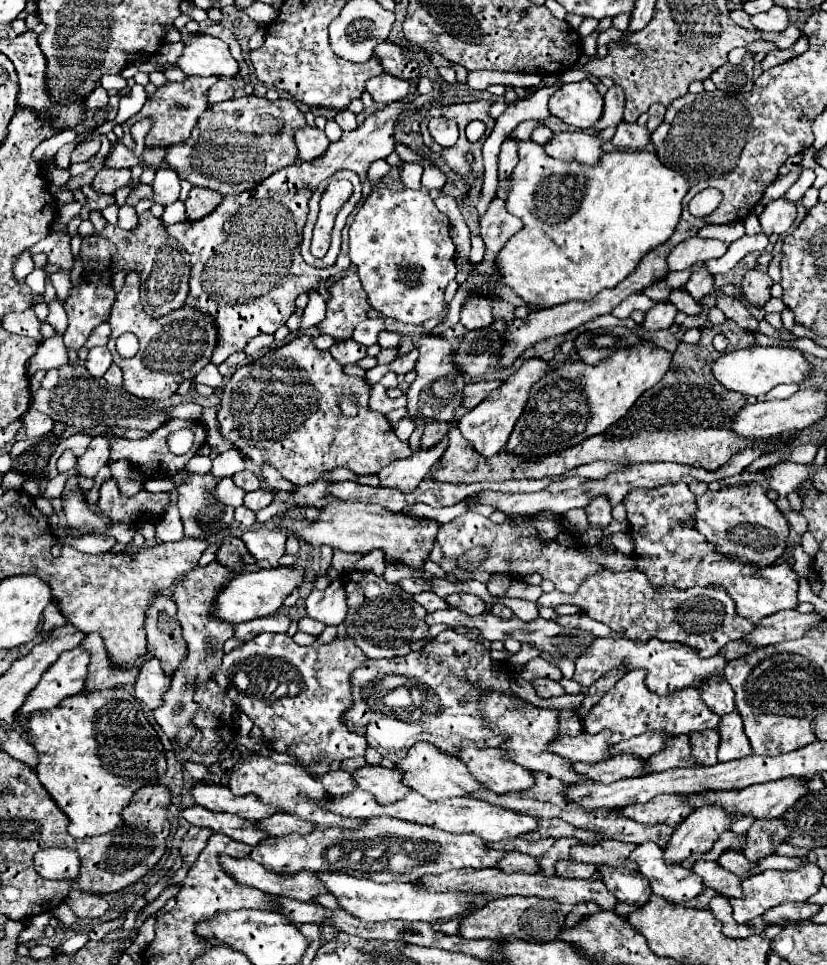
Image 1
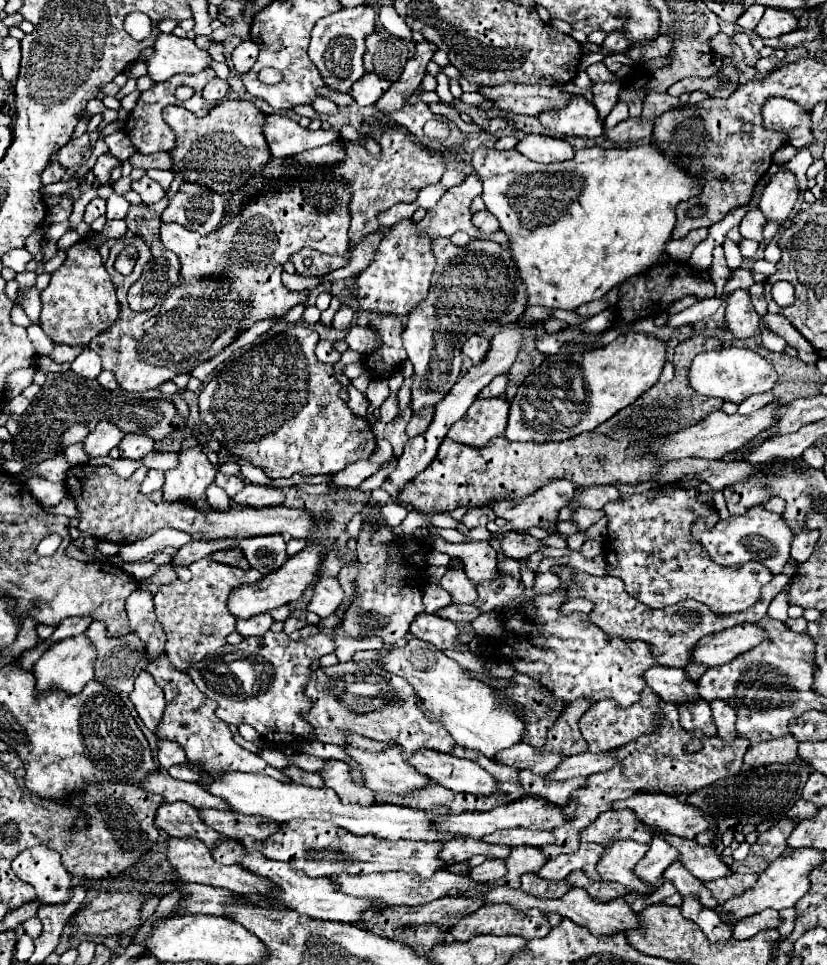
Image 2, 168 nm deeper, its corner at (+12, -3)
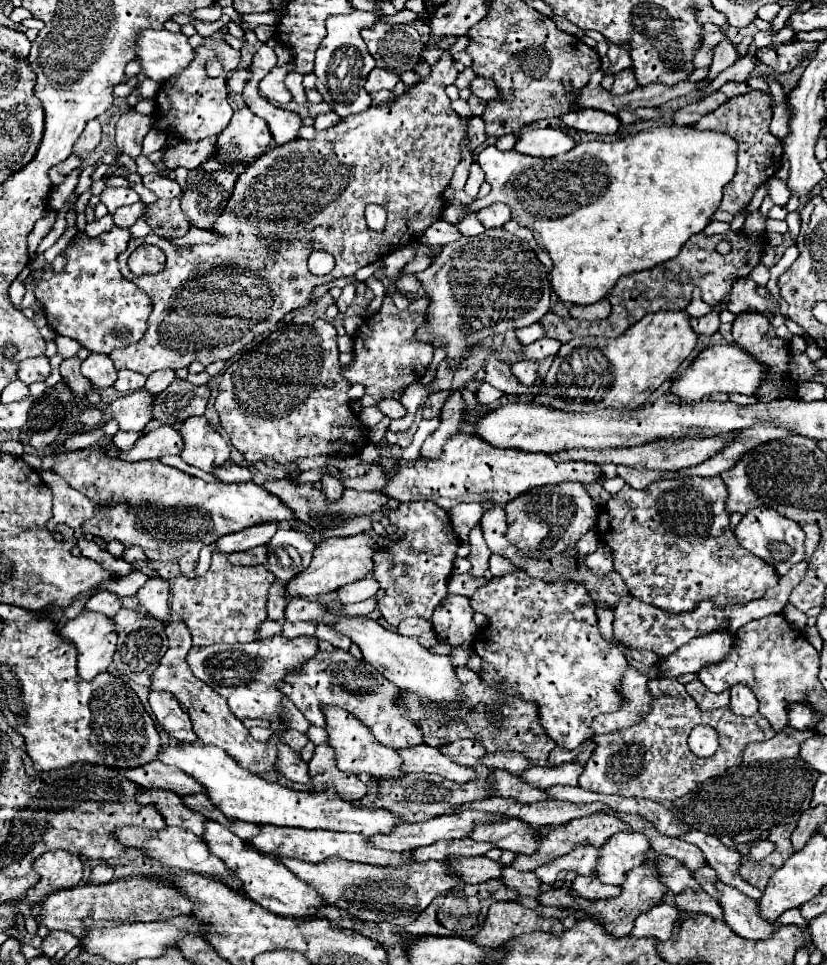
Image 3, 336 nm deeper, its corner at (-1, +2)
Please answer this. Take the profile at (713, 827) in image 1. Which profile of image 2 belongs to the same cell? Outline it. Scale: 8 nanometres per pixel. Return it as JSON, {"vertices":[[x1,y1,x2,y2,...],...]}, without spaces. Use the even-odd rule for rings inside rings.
{"vertices":[[659,834,659,836,655,836,651,840,649,852,643,856,641,864,637,864,637,874,647,884,653,884,653,888,659,888,661,880,663,880,663,872,675,860,677,860,677,848,673,848,671,844,667,844,665,836]]}

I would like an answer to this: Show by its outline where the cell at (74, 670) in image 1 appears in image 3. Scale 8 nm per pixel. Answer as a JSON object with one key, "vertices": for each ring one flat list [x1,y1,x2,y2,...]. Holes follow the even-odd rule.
{"vertices":[[82,611,64,623,60,633,78,647,78,671,82,679,92,681,112,663,116,651,114,619,96,611]]}

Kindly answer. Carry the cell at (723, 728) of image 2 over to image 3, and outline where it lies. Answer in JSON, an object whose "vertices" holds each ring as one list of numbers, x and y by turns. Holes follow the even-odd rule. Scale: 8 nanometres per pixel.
{"vertices":[[734,685,730,689,730,709,738,715,754,715,758,711,758,699,754,697,752,689,746,685]]}

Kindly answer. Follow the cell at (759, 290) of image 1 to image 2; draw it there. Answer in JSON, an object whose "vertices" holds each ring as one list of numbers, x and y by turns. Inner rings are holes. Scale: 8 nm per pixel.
{"vertices":[[735,290,727,296,727,310,725,322,735,338,749,338,759,328,759,314,753,308,749,290]]}

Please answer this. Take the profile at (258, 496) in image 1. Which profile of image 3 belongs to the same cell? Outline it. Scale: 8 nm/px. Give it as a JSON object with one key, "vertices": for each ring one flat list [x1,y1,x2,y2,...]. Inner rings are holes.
{"vertices":[[266,481,264,483,266,491,270,491,272,495,276,495,286,507,290,507,290,511,294,513,294,517,306,525,310,525,322,539,328,537,350,537,350,535,358,535,364,533,368,529,372,529,372,519,370,515,376,513,378,509,384,507,384,503,388,501,386,495,382,495,380,491,372,491,372,493,360,493,354,489,344,489,342,497,338,501,328,503,328,499,324,497,324,493,316,487,312,487,310,483,302,485,302,483,294,483,294,481]]}

